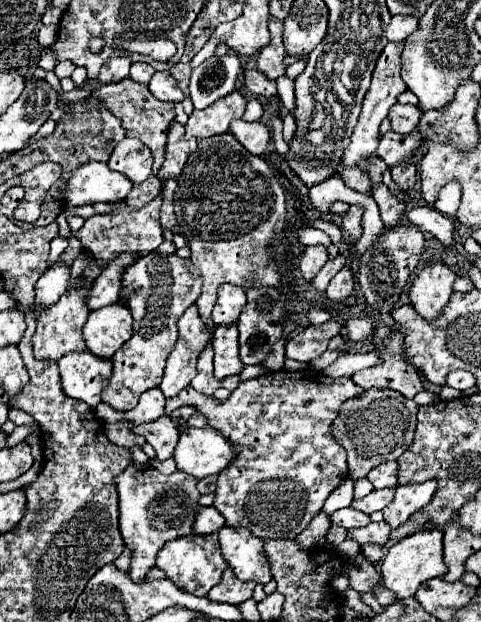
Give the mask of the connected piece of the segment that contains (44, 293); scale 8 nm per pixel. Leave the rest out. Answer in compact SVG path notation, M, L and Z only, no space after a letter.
M55 262L51 268L43 272L43 276L35 284L37 304L53 304L59 300L61 292L65 292L71 276L71 266Z

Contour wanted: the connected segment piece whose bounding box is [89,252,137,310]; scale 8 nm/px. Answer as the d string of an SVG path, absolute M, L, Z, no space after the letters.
M121 252L109 264L103 268L103 272L97 276L95 286L89 292L89 308L97 310L105 304L113 304L119 300L119 282L121 282L121 272L125 266L135 262L137 256L131 252Z

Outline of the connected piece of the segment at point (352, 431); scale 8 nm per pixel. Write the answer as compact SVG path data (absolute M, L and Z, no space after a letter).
M371 388L361 396L343 402L331 430L335 442L347 452L349 478L353 482L365 478L367 472L377 464L397 460L409 448L417 424L417 410L419 406L413 400L393 392L391 388Z

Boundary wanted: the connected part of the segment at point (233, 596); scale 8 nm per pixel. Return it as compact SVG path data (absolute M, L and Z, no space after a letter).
M227 568L223 572L223 578L221 582L207 594L209 600L213 602L225 602L225 604L241 604L243 600L247 600L251 594L253 594L253 588L255 588L255 582L253 580L239 580L231 568Z

